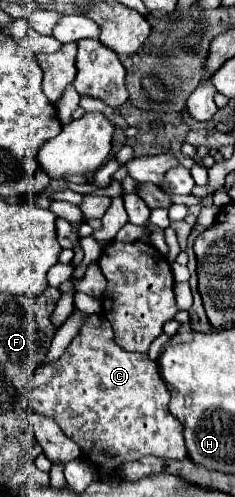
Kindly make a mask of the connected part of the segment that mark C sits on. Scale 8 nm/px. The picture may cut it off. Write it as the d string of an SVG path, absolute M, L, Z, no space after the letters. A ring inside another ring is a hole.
M104 315L86 317L78 335L66 347L64 355L54 363L40 367L34 373L32 383L32 409L40 415L52 417L94 463L116 469L126 461L134 461L136 455L156 455L162 459L184 459L188 455L182 435L182 423L168 411L170 393L160 377L158 365L150 361L148 355L120 349L114 343L110 321Z

